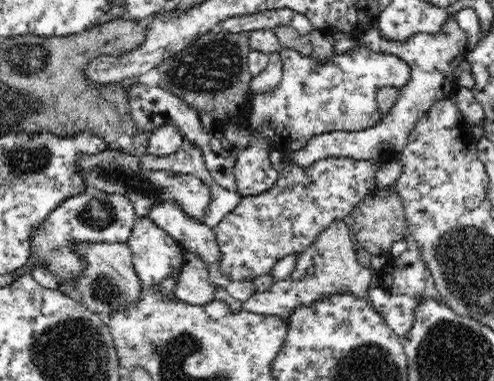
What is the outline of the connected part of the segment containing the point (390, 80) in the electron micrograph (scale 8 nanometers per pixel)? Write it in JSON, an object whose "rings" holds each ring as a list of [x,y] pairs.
{"rings":[[[358,45],[317,65],[314,57],[290,48],[280,51],[283,65],[280,83],[267,92],[252,95],[248,129],[266,135],[276,151],[303,149],[316,135],[332,131],[362,131],[381,121],[376,95],[382,87],[404,87],[410,81],[410,65],[392,54]]]}

